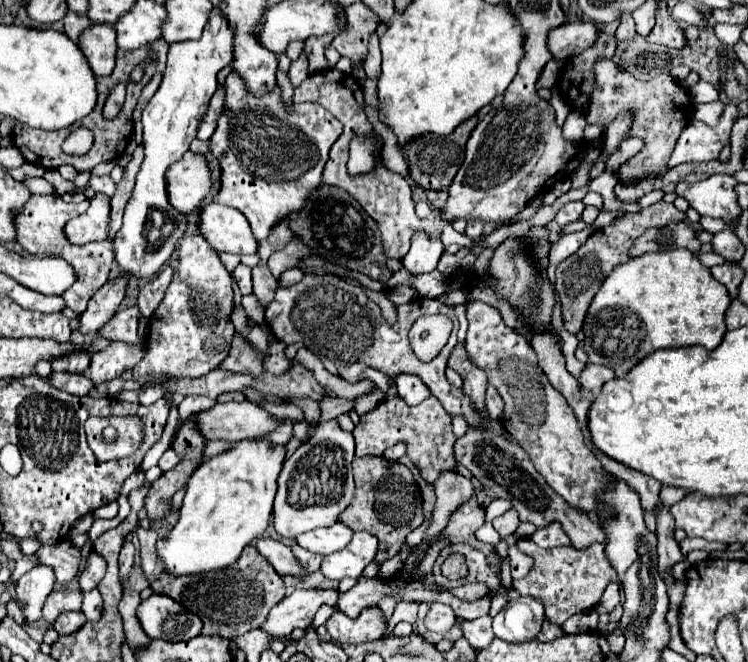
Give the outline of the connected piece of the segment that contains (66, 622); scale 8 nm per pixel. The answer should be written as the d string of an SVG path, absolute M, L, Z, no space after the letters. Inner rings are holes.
M64 612L58 616L58 620L54 622L54 630L60 636L68 636L78 632L82 626L86 624L86 616L82 612Z

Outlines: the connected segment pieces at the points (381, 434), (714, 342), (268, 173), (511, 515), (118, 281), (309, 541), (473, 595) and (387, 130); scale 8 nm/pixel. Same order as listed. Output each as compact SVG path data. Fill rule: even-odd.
M388 378L390 386L386 392L386 400L382 402L376 410L368 412L352 430L352 436L356 440L356 456L380 456L388 446L396 442L406 442L408 444L408 456L410 460L420 468L420 474L428 480L434 482L442 470L454 470L454 452L452 446L456 442L456 436L452 432L452 422L448 412L442 408L438 398L430 396L426 398L418 408L410 408L396 392L394 392L394 378Z
M686 248L652 252L640 258L632 258L630 262L616 266L596 292L588 314L586 314L586 338L584 348L588 350L588 358L592 364L610 366L618 378L624 378L638 362L662 348L682 348L682 346L704 346L706 350L714 350L724 340L726 328L726 312L732 304L732 298L718 280L712 278L710 270L700 264L700 260Z
M232 72L224 84L226 106L218 120L218 128L210 138L210 150L220 160L222 168L222 188L214 202L240 210L248 218L254 236L258 240L266 240L276 224L290 214L300 212L310 194L322 186L324 160L328 158L328 142L324 142L324 136L328 136L328 126L340 126L340 122L326 108L312 102L294 104L290 110L284 110L280 90L274 90L270 98L250 98L248 94L242 94L242 82L238 82Z
M508 510L508 512L504 512L502 516L494 518L494 528L496 528L498 534L502 536L502 540L504 540L508 534L514 534L516 528L518 528L518 524L520 524L520 518L518 518L518 512L514 512L514 510Z
M112 278L110 282L106 282L106 286L102 286L88 302L86 312L80 316L80 328L78 332L82 336L90 336L94 332L98 332L118 310L120 302L124 300L124 290L126 290L126 282L128 278Z
M336 522L330 528L322 528L322 530L310 530L306 534L300 534L296 538L296 542L316 554L332 554L334 550L344 550L346 544L352 540L354 530L348 528L342 522Z
M472 582L472 584L466 584L466 586L452 588L450 592L452 592L456 598L460 598L460 600L472 602L472 600L484 598L484 596L488 594L488 586L486 586L486 584L482 584L482 582Z
M366 106L366 116L368 120L372 122L374 130L382 136L384 140L384 146L382 146L382 158L386 162L386 166L402 176L408 176L408 166L406 166L406 160L404 156L400 154L400 146L398 146L398 140L396 140L396 134L392 132L390 126L386 126L380 118L378 118L378 110Z

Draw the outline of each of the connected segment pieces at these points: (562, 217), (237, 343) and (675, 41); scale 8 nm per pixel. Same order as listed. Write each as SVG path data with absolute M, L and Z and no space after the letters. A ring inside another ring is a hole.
M568 202L568 204L556 214L554 220L556 220L560 226L570 224L570 222L576 222L576 220L580 220L582 210L584 210L584 204L582 204L582 202Z
M236 334L232 340L232 350L224 358L220 368L230 370L230 372L238 372L238 374L250 374L252 378L260 378L264 374L260 358L262 356L256 350L252 350L242 336Z
M658 2L658 16L656 16L656 26L654 30L646 36L646 42L650 44L662 44L670 48L682 48L686 38L678 22L670 16L666 2Z

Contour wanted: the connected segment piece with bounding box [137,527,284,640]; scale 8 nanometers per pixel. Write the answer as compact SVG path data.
M138 527L142 570L144 574L148 574L150 588L156 594L166 594L174 598L184 608L202 618L204 622L202 634L220 634L228 640L242 636L254 628L260 628L266 622L268 610L274 608L284 598L282 578L254 546L246 546L238 562L234 562L234 566L216 570L216 578L194 578L194 576L176 578L172 574L164 574L162 564L158 562L156 543L158 538L162 538L162 534L166 534L166 530L170 528L154 531Z

